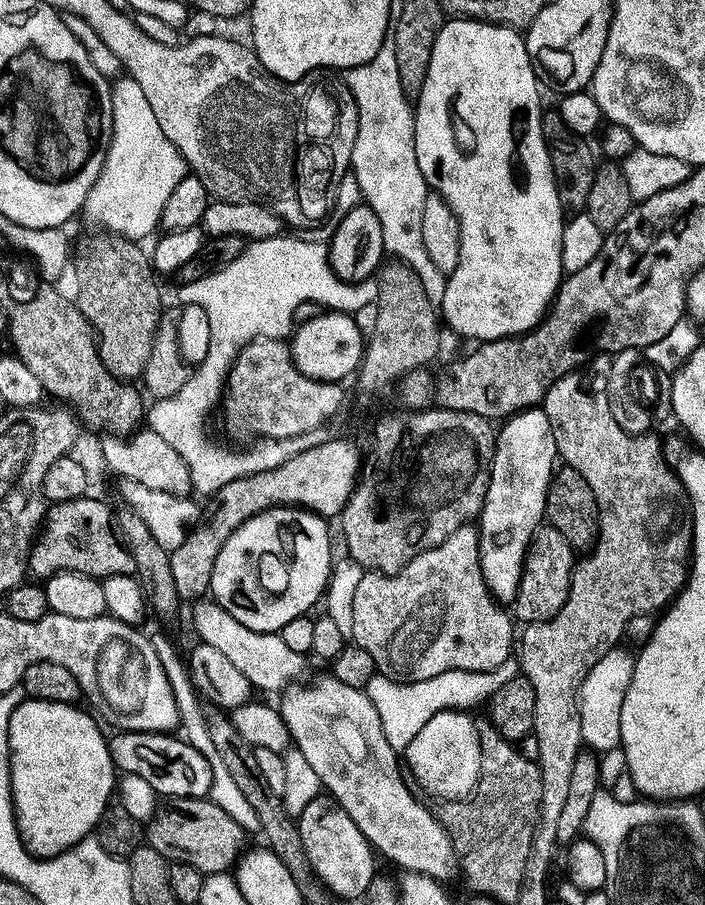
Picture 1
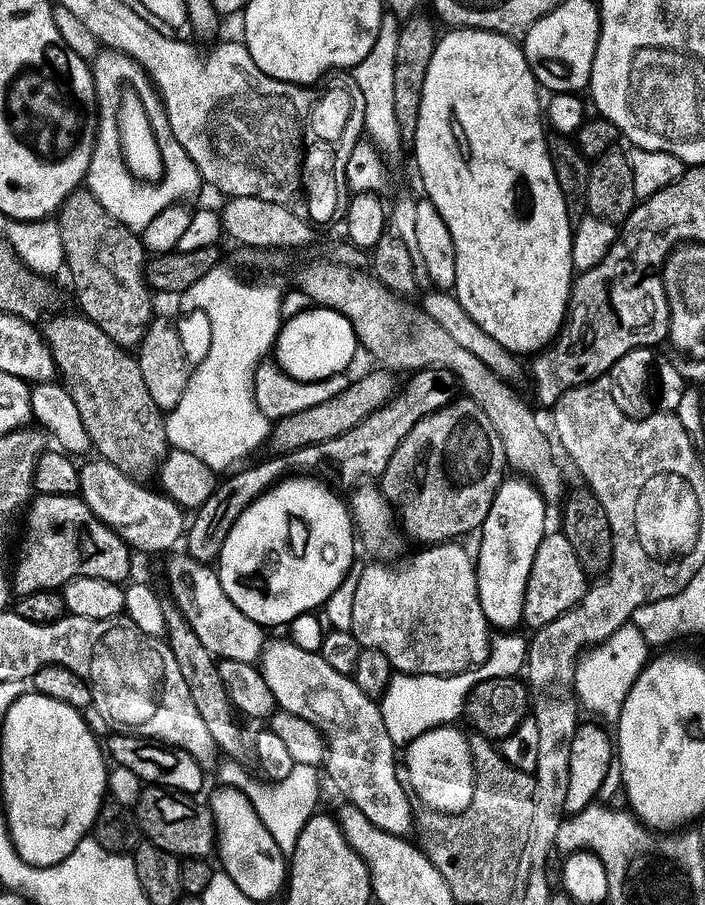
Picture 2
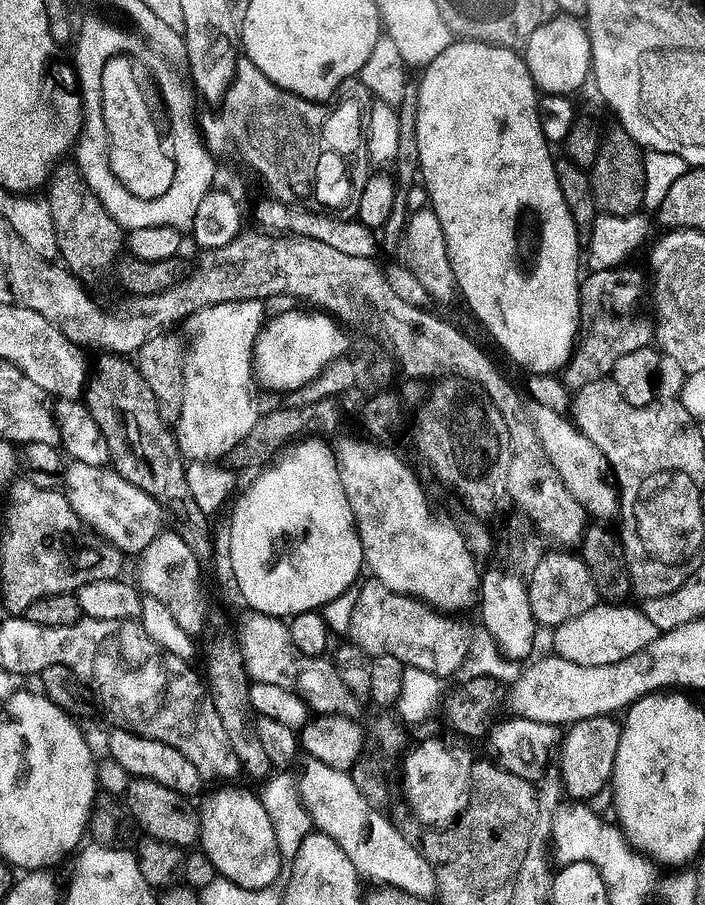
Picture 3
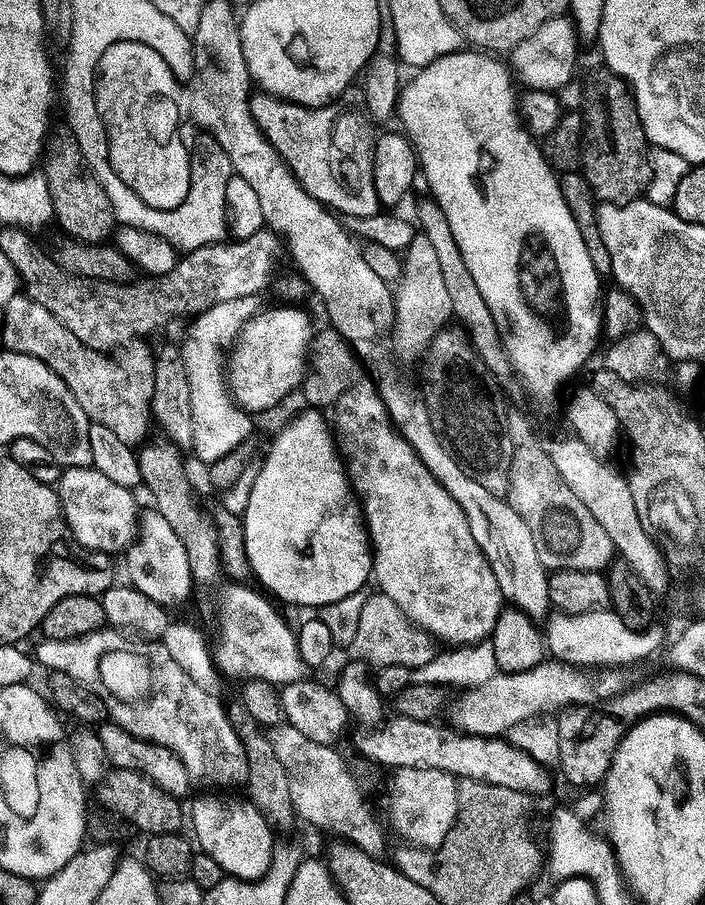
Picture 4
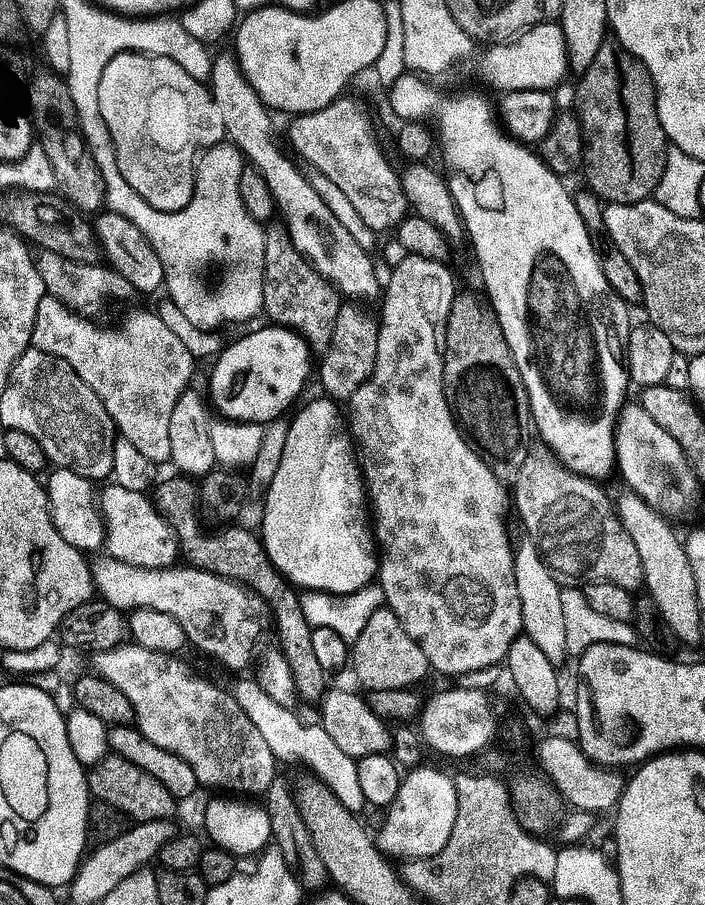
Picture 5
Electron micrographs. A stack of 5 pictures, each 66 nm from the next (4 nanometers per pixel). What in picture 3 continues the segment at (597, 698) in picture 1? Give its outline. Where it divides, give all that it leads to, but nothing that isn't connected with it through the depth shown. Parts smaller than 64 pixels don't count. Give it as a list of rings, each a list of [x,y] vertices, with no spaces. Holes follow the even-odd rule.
[[[601,604],[582,617],[571,619],[553,631],[555,655],[575,665],[597,668],[616,665],[652,645],[662,634],[639,608],[626,608],[614,604]]]

